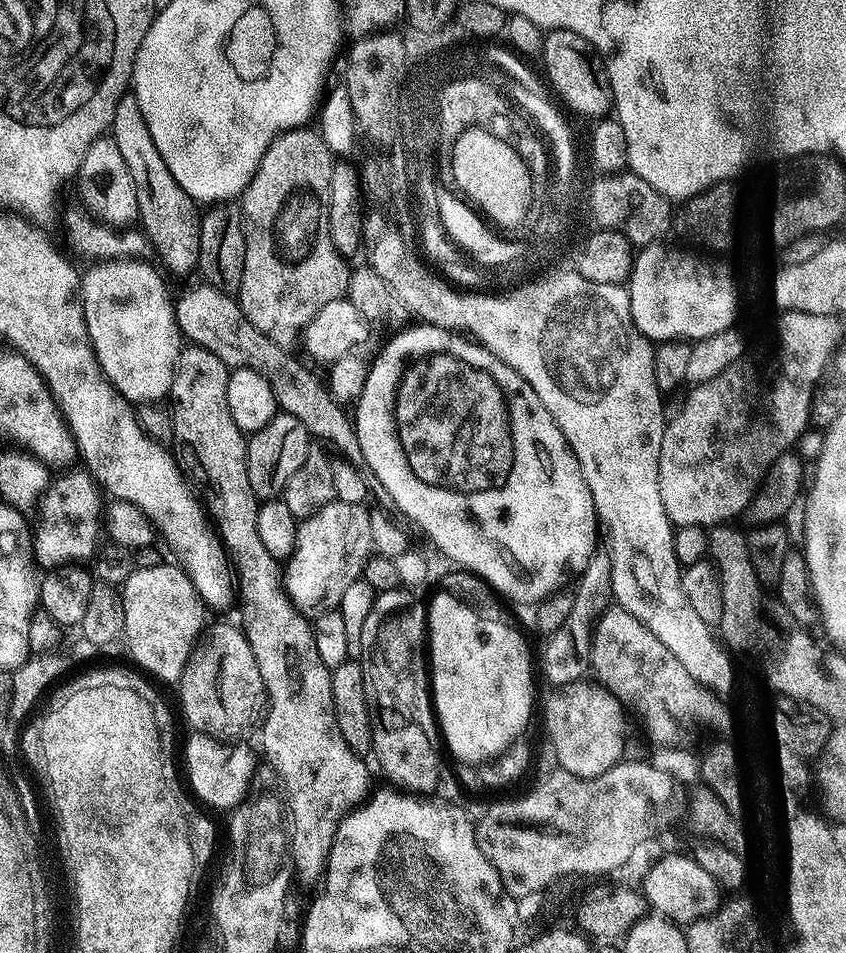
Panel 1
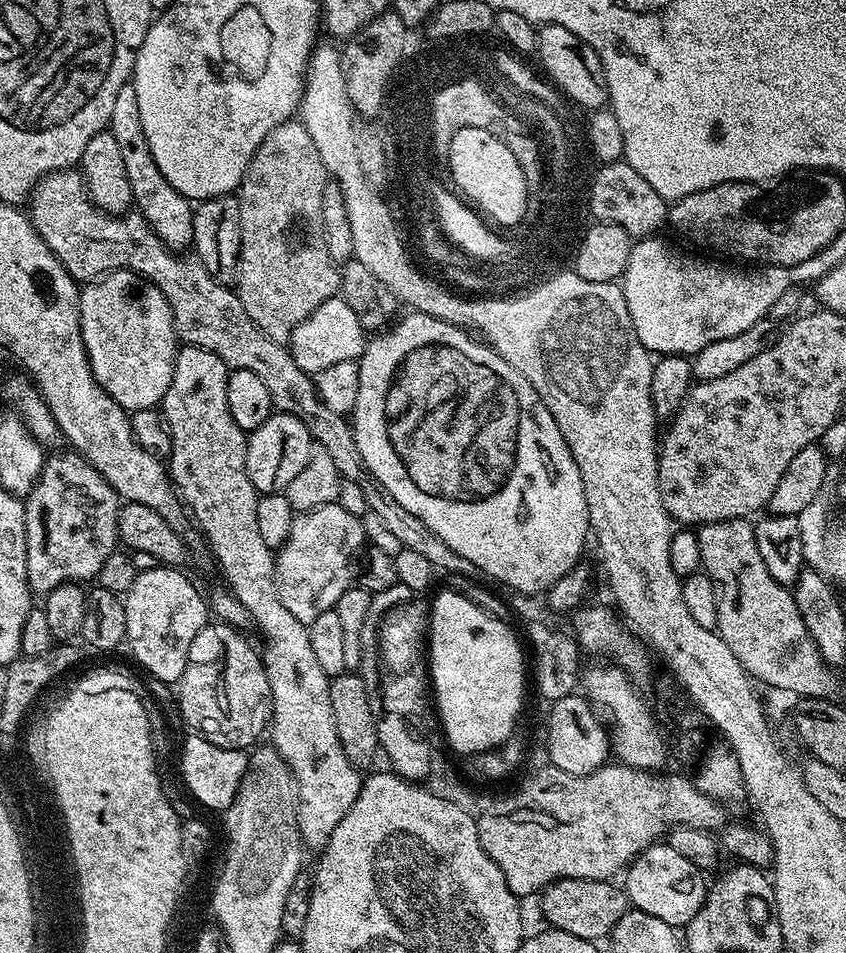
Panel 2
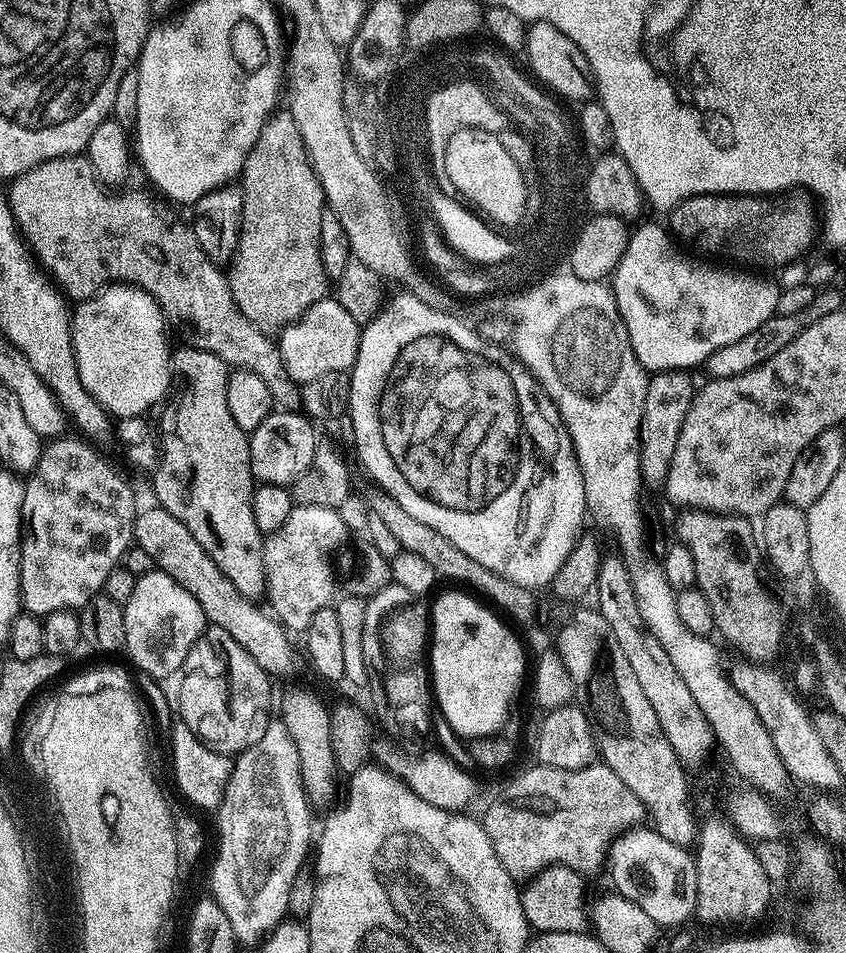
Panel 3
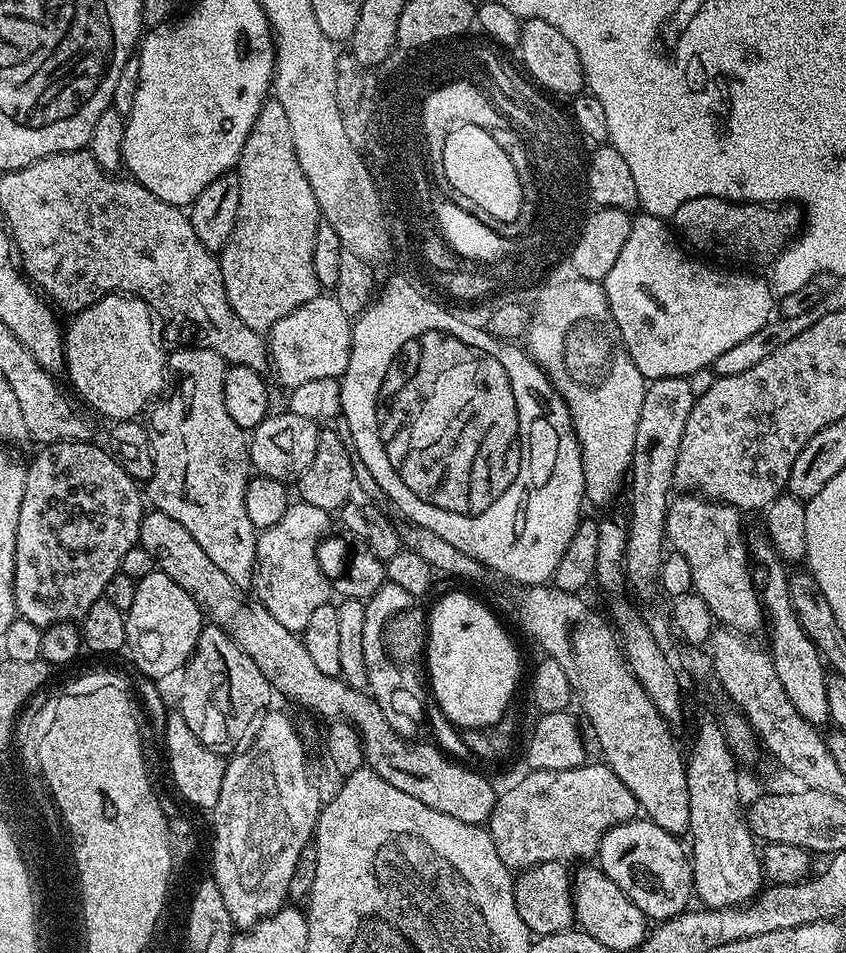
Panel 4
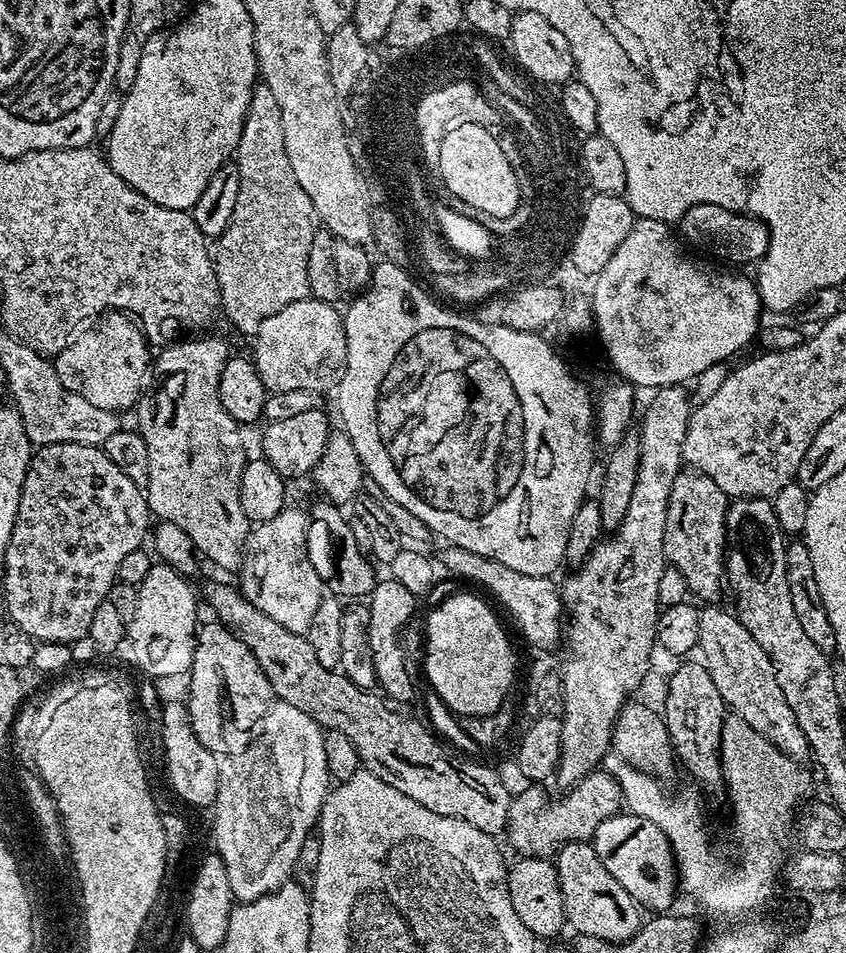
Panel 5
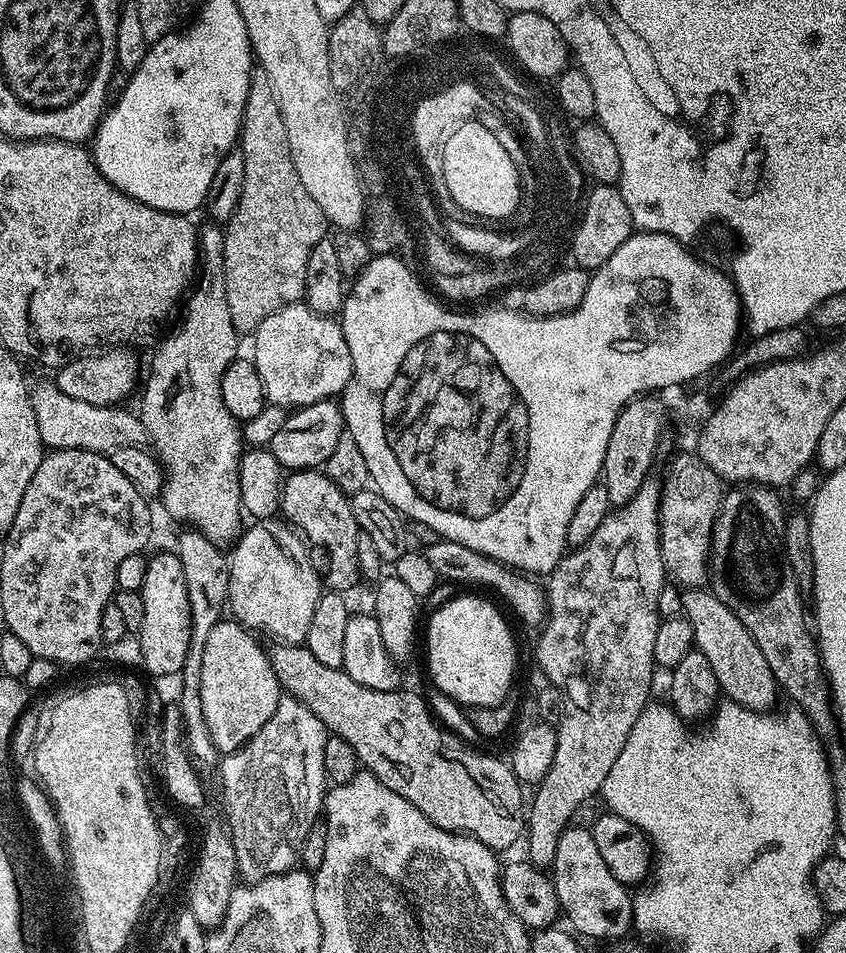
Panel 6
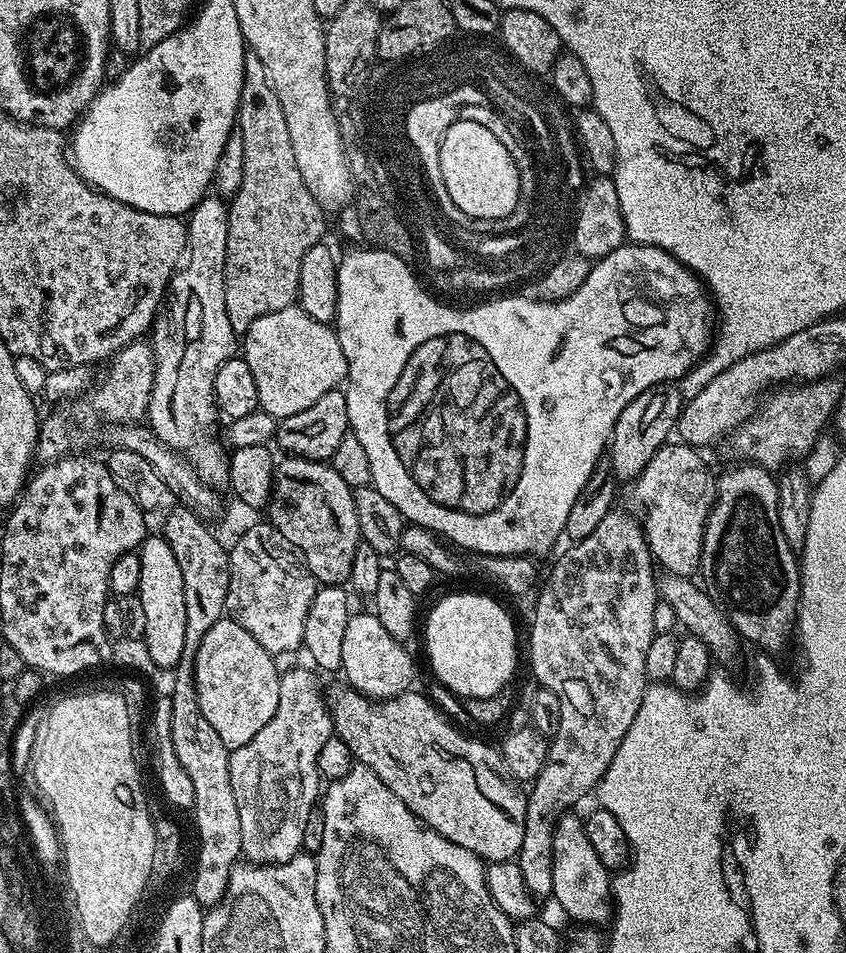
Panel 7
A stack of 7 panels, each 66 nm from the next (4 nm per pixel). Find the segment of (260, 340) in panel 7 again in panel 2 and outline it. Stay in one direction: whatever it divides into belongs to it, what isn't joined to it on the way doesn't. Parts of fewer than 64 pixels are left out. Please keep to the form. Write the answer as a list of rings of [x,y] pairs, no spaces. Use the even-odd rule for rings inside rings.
[[[339,295],[331,296],[329,300],[322,302],[318,310],[314,310],[302,323],[296,325],[292,329],[290,341],[290,351],[294,362],[298,362],[300,369],[309,374],[320,373],[334,363],[347,360],[359,361],[365,347],[365,328],[360,324],[358,316]]]

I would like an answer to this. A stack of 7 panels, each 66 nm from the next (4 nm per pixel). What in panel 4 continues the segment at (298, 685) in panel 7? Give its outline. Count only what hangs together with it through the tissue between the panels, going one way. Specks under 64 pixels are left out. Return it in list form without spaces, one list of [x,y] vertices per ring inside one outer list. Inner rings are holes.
[[[269,710],[266,718],[262,722],[262,730],[256,735],[256,740],[244,752],[237,752],[224,765],[224,777],[222,778],[222,790],[218,790],[218,802],[215,808],[211,809],[212,832],[216,837],[212,840],[212,872],[211,879],[216,881],[218,890],[222,894],[222,902],[226,902],[226,910],[230,914],[233,925],[237,929],[247,930],[260,923],[262,920],[279,912],[285,907],[288,896],[288,887],[292,884],[292,879],[296,876],[296,867],[300,864],[300,855],[304,852],[304,847],[309,847],[316,831],[316,819],[320,816],[322,799],[320,792],[312,785],[312,780],[308,777],[308,752],[304,749],[304,740],[300,737],[298,729],[292,725],[292,720],[284,712]]]

